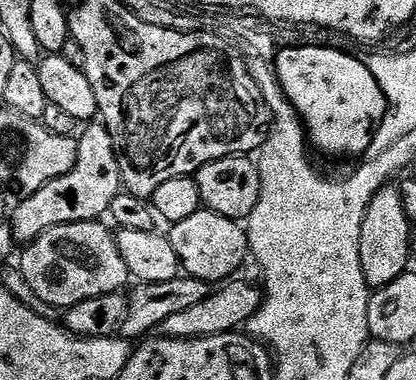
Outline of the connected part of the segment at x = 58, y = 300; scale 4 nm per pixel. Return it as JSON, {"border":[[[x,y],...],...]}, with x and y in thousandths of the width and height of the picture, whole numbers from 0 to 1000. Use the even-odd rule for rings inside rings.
{"border":[[[233,579],[137,592],[55,653],[63,658],[53,666],[53,729],[106,800],[156,818],[224,782],[300,763],[315,747],[281,621],[245,589]]]}

